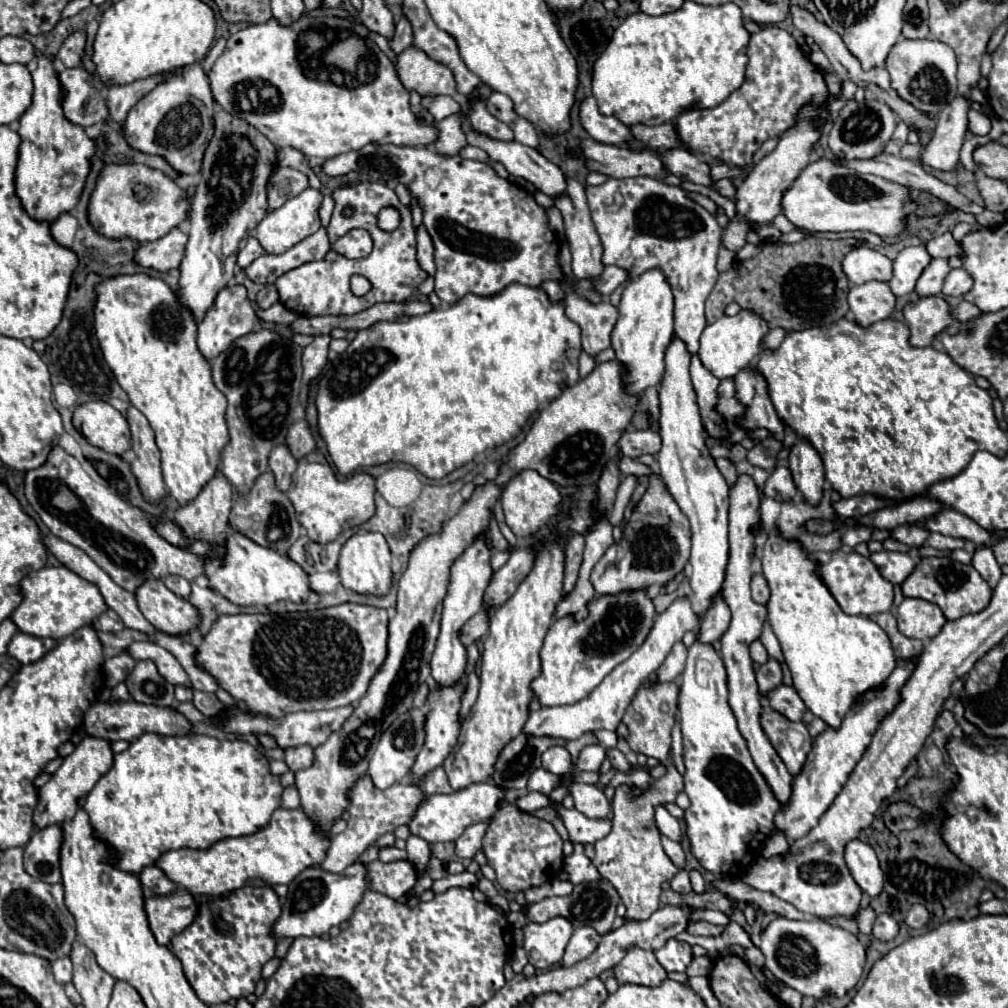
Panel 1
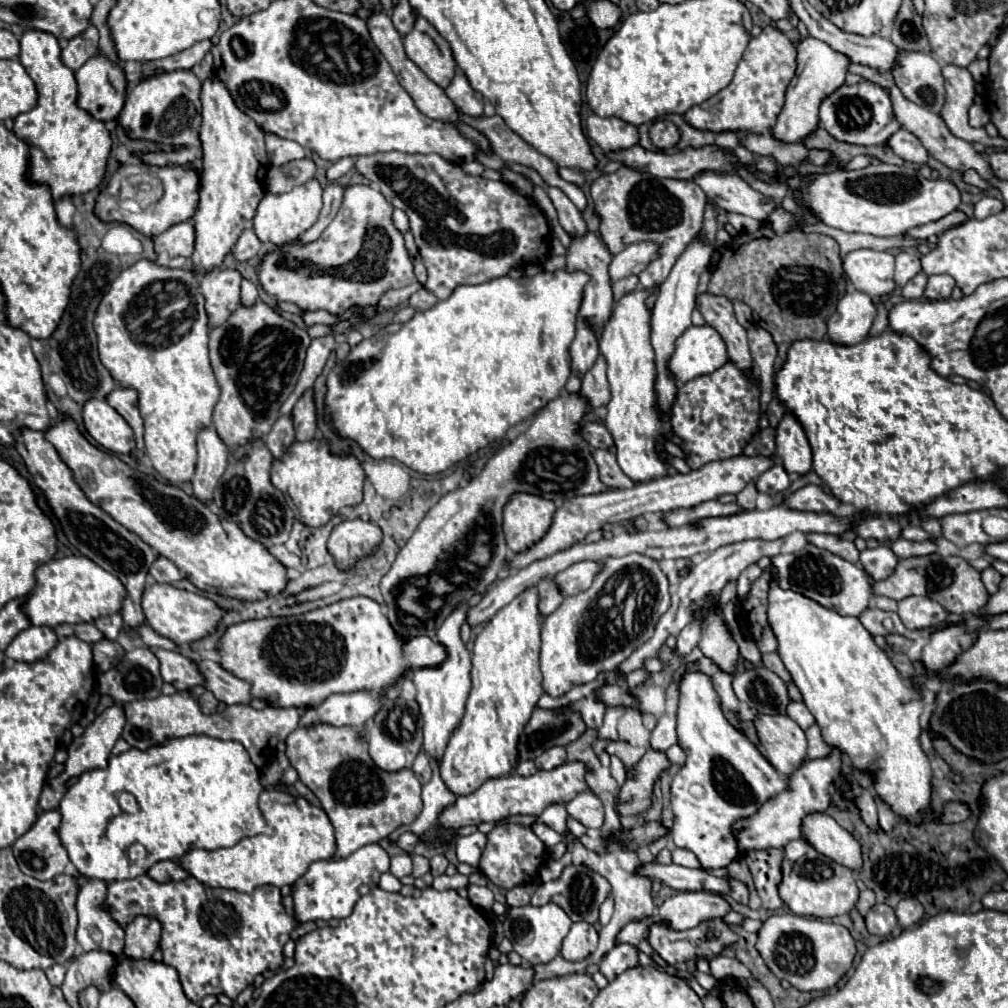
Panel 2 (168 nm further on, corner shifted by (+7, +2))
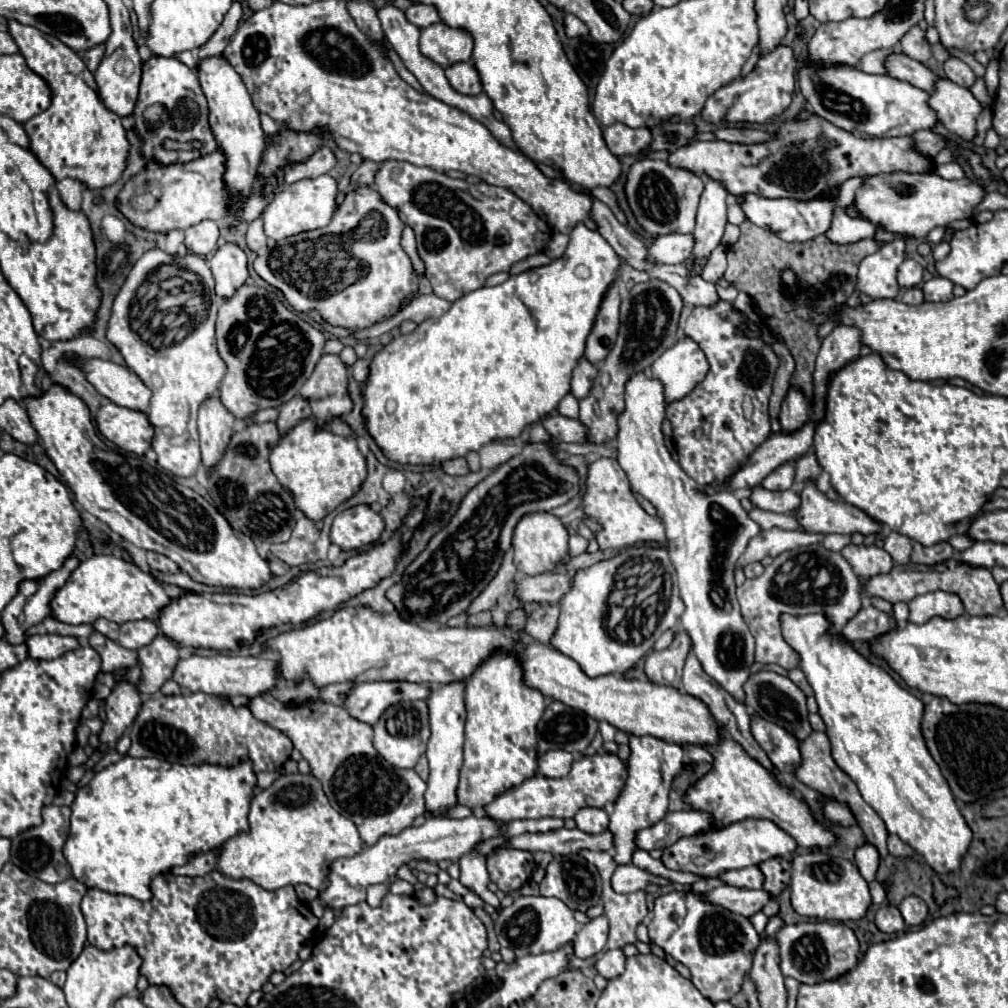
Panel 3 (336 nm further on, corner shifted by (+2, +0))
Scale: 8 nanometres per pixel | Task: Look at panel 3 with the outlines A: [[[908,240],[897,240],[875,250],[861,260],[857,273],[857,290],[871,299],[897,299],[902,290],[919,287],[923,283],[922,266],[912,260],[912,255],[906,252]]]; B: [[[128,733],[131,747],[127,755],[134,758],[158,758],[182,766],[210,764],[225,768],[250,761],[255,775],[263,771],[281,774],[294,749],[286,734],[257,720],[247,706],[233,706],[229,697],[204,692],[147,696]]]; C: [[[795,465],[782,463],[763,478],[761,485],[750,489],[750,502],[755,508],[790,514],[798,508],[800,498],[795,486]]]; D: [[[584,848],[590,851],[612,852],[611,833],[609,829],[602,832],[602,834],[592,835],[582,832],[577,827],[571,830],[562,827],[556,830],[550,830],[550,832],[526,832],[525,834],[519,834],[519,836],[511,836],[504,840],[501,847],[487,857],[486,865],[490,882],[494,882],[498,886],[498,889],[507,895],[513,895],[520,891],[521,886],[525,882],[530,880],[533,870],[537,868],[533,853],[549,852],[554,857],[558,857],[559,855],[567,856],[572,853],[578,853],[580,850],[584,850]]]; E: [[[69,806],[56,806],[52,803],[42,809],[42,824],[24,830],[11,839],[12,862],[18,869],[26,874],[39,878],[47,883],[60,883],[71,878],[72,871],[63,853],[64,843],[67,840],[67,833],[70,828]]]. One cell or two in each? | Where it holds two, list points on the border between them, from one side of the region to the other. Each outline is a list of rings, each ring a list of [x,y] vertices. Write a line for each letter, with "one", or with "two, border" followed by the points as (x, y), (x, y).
A: two, border (909, 255), (897, 268), (896, 280), (902, 289)
B: one
C: two, border (761, 484), (763, 487), (771, 490), (783, 490), (794, 486)
D: two, border (501, 847), (525, 849), (532, 853)
E: one

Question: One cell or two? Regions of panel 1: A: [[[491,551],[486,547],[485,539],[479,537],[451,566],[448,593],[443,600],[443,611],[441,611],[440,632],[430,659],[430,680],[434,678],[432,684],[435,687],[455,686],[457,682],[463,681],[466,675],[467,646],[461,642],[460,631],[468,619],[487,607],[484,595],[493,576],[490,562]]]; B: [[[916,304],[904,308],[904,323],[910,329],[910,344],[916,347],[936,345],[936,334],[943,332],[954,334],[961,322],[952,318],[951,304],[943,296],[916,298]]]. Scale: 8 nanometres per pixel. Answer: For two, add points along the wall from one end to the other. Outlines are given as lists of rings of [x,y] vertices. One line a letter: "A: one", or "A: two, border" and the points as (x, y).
A: one
B: one

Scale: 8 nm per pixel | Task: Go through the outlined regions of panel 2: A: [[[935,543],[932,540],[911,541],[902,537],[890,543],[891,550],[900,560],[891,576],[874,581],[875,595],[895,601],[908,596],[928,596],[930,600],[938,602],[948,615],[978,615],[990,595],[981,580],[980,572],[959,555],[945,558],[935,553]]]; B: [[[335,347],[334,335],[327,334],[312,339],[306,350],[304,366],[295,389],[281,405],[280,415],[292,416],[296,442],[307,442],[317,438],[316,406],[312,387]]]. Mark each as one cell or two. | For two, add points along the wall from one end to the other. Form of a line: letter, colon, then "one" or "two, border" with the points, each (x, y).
A: two, border (934, 553), (914, 555), (900, 559)
B: two, border (311, 389), (308, 389), (294, 403), (291, 408), (291, 414)

